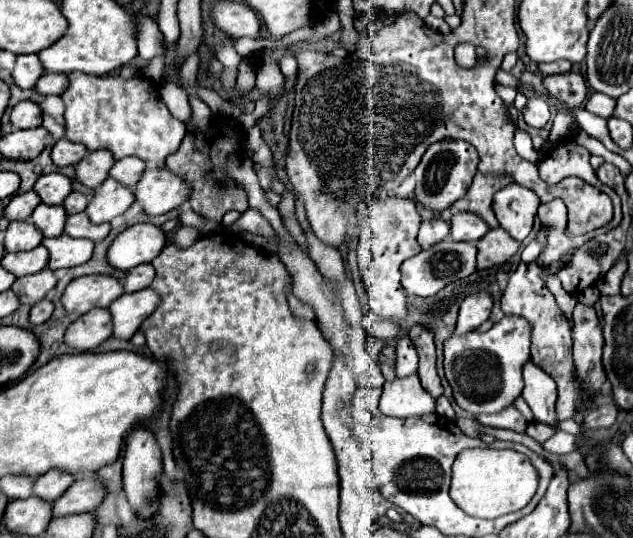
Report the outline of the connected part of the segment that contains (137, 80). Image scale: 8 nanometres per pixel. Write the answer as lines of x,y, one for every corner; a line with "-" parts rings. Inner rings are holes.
68,73
70,87
62,93
66,105
66,137
74,143
84,143
90,151
108,149
114,159
128,155
152,161
164,167
164,159
180,147
186,127
176,119
160,97
160,83
142,75
124,79
120,75
88,75

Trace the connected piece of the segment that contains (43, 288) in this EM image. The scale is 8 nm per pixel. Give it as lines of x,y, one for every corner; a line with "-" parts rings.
42,269
40,273
18,277
16,283
12,285
12,291
16,291
16,295
20,297
22,303
34,305
40,299
44,299
48,291
52,291
56,287
56,281
58,279
52,269

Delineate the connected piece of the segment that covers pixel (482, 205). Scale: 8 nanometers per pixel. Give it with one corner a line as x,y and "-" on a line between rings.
476,173
474,183
470,185
468,193
454,203
454,209
456,211
476,213
476,215
480,215
486,221
486,225
490,229
496,229
498,221
496,221
494,211
490,207
492,205
492,195
498,189
506,187
508,183
512,183
512,179
492,179
492,175
480,175
480,173

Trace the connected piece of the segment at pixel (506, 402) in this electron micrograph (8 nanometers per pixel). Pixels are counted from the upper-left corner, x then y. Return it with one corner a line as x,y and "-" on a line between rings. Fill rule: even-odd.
504,315
486,333
452,335
444,343
444,373
454,391
456,403
472,413
500,413
510,407
524,389
522,369
530,361
530,337
532,325
520,315

